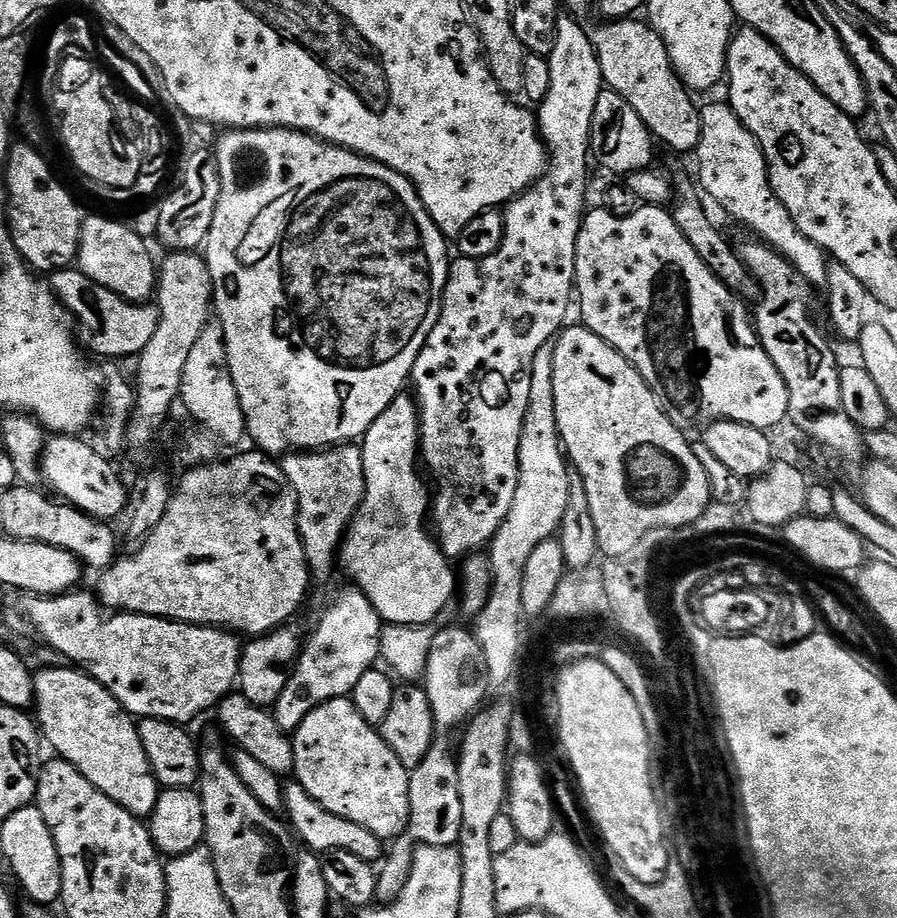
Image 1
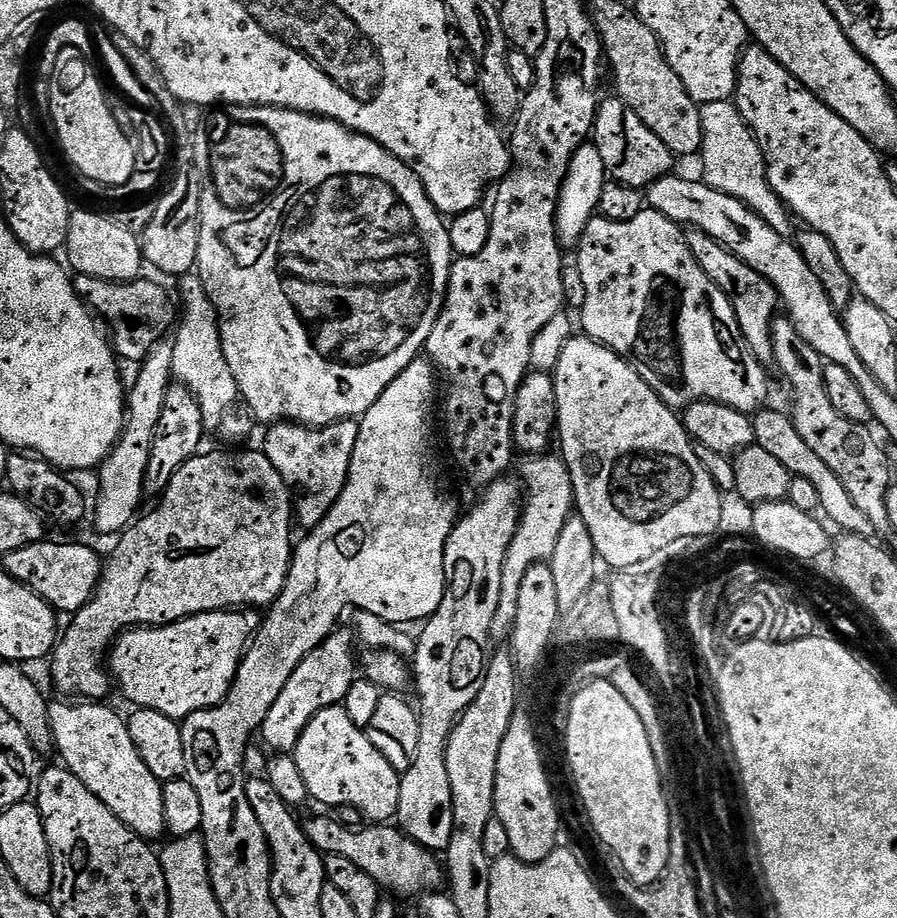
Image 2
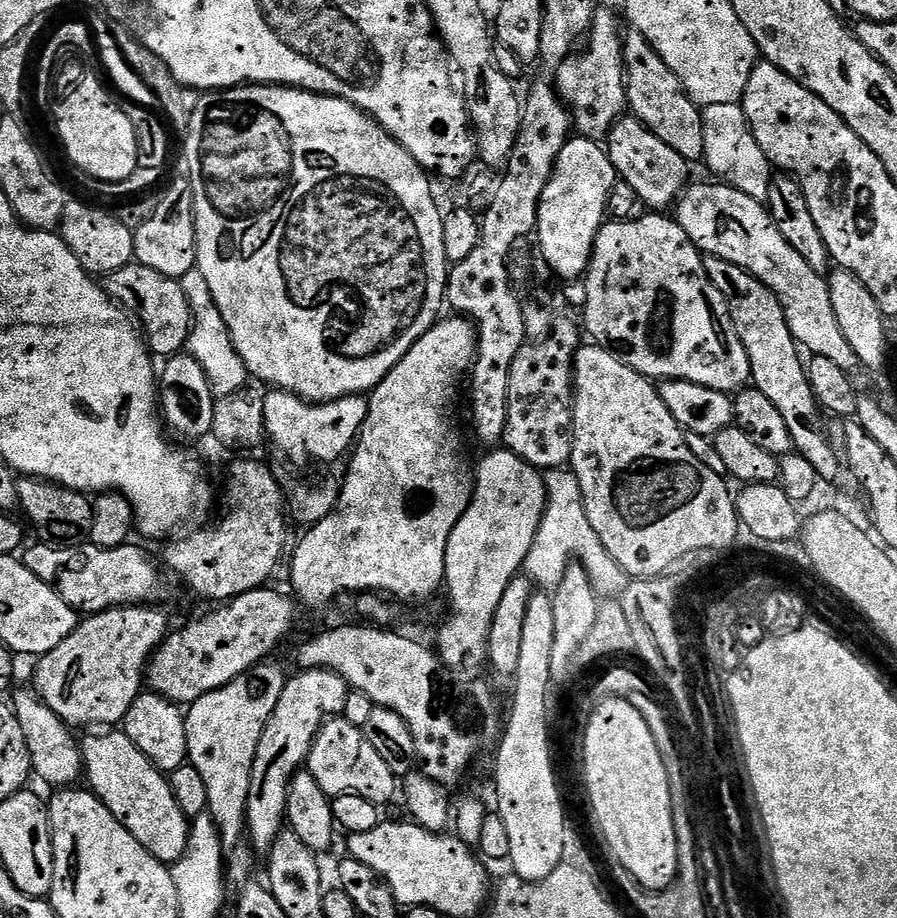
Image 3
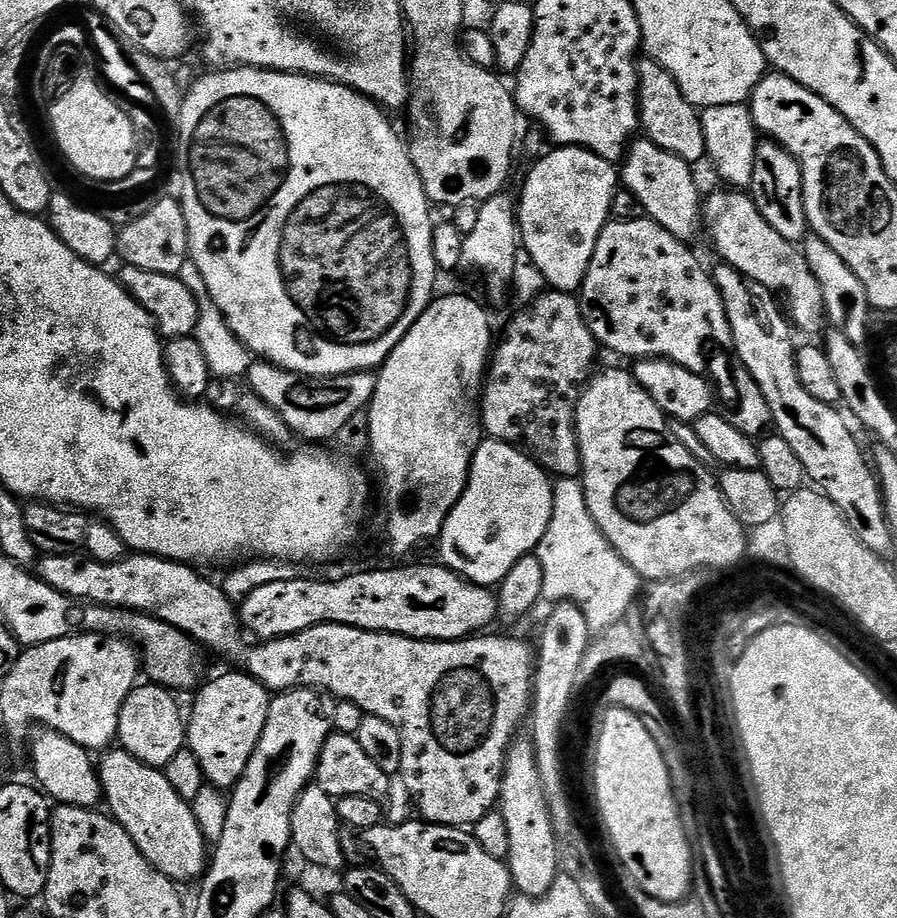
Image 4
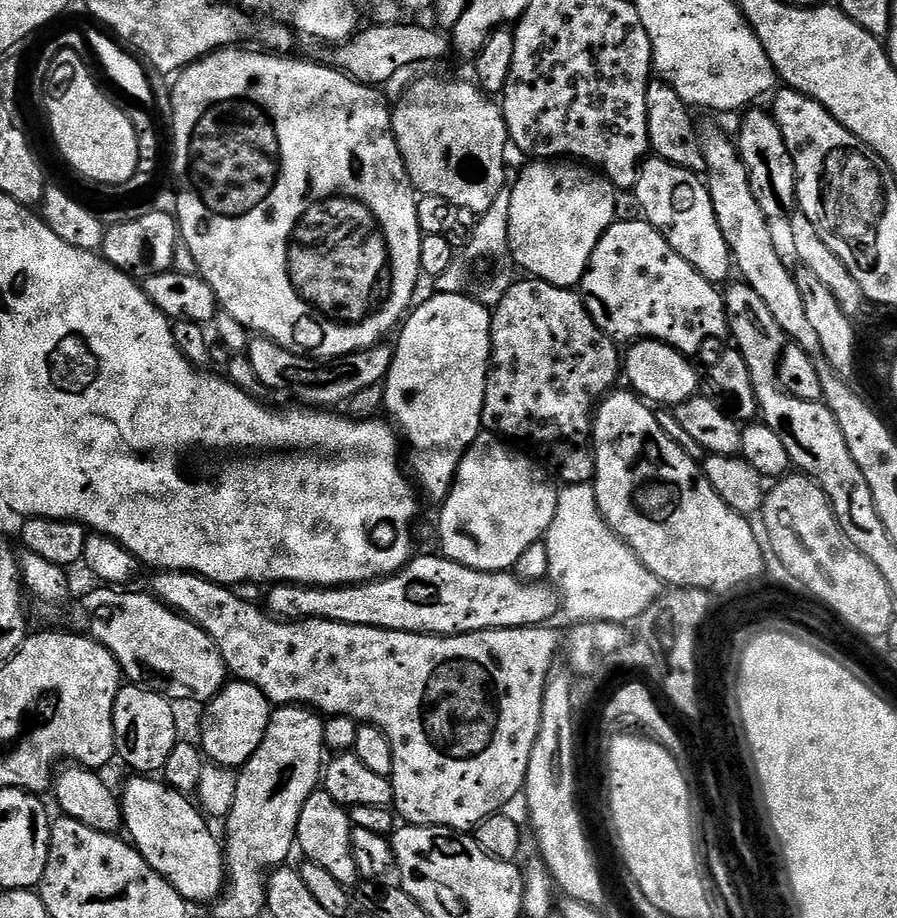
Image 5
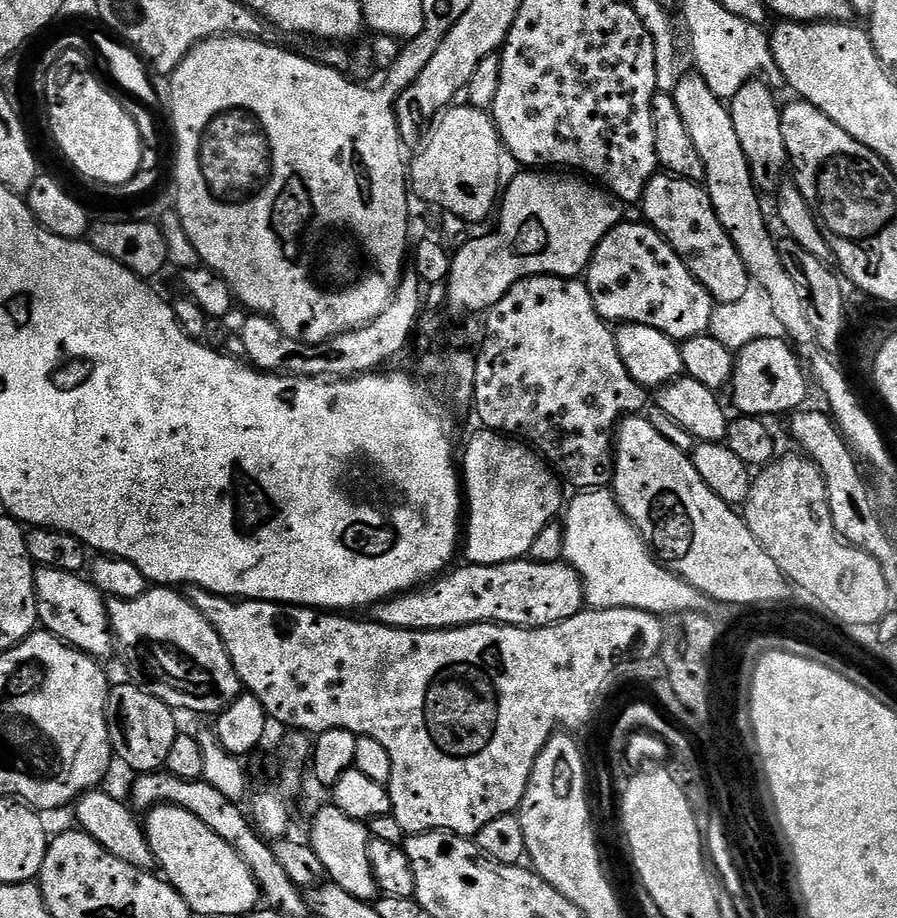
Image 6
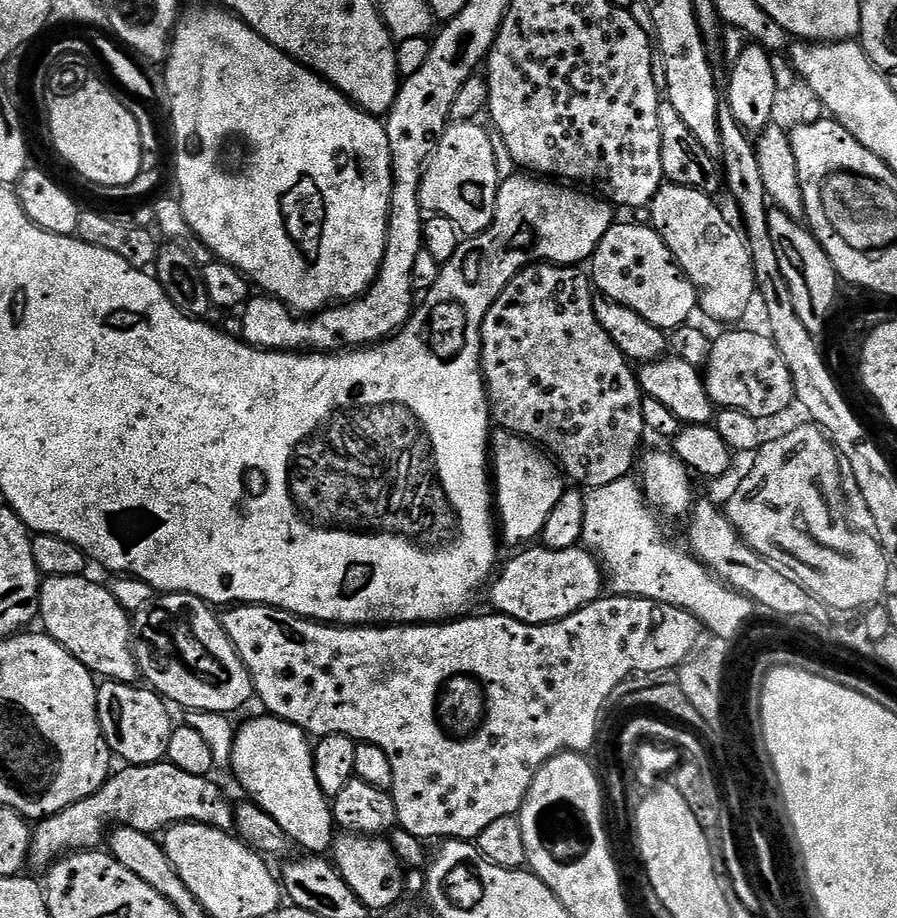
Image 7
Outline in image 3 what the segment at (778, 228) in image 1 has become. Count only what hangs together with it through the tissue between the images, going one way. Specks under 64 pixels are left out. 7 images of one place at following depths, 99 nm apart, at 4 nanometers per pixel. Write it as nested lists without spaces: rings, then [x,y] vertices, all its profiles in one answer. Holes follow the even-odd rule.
[[[740,104],[710,106],[702,111],[702,138],[706,138],[703,163],[713,172],[717,181],[742,190],[750,198],[764,202],[768,198],[768,187],[774,177],[774,169],[769,164],[762,146],[754,138],[752,128]]]

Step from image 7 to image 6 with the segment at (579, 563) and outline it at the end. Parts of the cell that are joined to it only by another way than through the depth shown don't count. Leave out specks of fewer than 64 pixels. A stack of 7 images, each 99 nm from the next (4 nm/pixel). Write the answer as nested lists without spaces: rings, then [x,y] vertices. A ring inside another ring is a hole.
[[[525,558],[522,560],[511,560],[505,564],[465,563],[463,567],[464,568],[453,567],[451,570],[445,571],[439,578],[433,579],[431,582],[425,583],[423,586],[413,589],[411,592],[403,592],[398,596],[393,596],[391,600],[383,600],[380,604],[375,605],[375,623],[385,624],[391,628],[412,628],[415,632],[439,632],[442,628],[465,628],[467,624],[479,624],[481,622],[490,624],[511,624],[514,628],[545,628],[551,624],[562,622],[566,618],[574,618],[574,614],[578,614],[585,607],[584,583],[580,581],[580,575],[576,573],[567,562],[556,563],[552,561],[543,563],[542,561]]]

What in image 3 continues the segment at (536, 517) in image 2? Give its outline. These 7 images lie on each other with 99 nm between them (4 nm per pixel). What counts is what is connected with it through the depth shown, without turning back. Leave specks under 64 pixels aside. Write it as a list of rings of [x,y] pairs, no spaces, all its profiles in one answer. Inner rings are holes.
[[[564,468],[545,471],[543,478],[548,491],[548,505],[544,508],[538,534],[530,546],[530,554],[526,554],[524,559],[523,575],[541,589],[555,590],[562,582],[569,564],[576,561],[588,571],[597,597],[619,597],[628,587],[630,577],[622,570],[622,566],[618,566],[618,562],[614,562],[614,558],[610,558],[606,546],[602,546],[598,534],[594,534],[594,526],[590,526],[590,518],[586,518],[578,478],[571,470]]]

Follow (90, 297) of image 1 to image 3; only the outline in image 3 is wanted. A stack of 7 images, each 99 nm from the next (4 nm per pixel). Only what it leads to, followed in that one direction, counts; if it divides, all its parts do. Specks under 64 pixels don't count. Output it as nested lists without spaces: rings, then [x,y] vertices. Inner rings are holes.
[[[133,262],[122,266],[122,270],[103,276],[102,287],[111,300],[134,317],[153,357],[167,358],[185,351],[192,329],[192,311],[186,302],[186,294],[182,294],[179,280],[158,274],[158,270],[150,270],[150,266]]]

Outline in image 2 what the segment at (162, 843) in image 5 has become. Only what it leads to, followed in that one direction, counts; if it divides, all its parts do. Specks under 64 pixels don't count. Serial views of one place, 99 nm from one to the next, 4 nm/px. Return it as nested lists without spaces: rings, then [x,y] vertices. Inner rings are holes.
[[[64,702],[49,703],[48,717],[52,727],[55,751],[60,751],[63,767],[75,774],[104,805],[136,836],[156,842],[165,835],[168,823],[166,810],[162,806],[161,780],[154,778],[142,762],[142,754],[130,738],[130,730],[125,717],[119,716],[104,702]]]

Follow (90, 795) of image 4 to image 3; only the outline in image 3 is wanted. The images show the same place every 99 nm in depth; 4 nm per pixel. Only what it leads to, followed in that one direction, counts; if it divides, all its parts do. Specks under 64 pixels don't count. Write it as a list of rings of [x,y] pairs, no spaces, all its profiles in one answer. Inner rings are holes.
[[[35,691],[11,693],[10,707],[18,718],[18,726],[22,726],[22,738],[26,738],[26,750],[30,754],[32,771],[41,776],[48,784],[56,786],[72,786],[81,779],[84,772],[84,757],[80,755],[80,744],[75,740],[73,729],[64,723],[50,706],[36,697]]]

